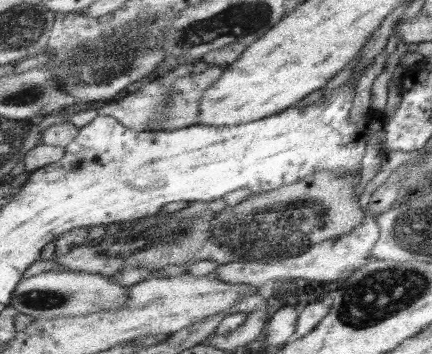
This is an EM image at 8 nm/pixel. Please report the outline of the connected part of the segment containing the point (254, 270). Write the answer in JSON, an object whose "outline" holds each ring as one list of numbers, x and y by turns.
{"outline":[[366,215,362,224,351,229,341,239,335,241,324,241,312,246,309,250,302,252,302,255,286,258,279,262,264,263,256,261,237,261,222,264,215,271,222,280,234,284,252,284,269,289,279,285,292,284,293,279,309,279,317,282,341,282,349,277,351,272,362,269,372,260,372,247,380,240,380,224,376,215]]}

